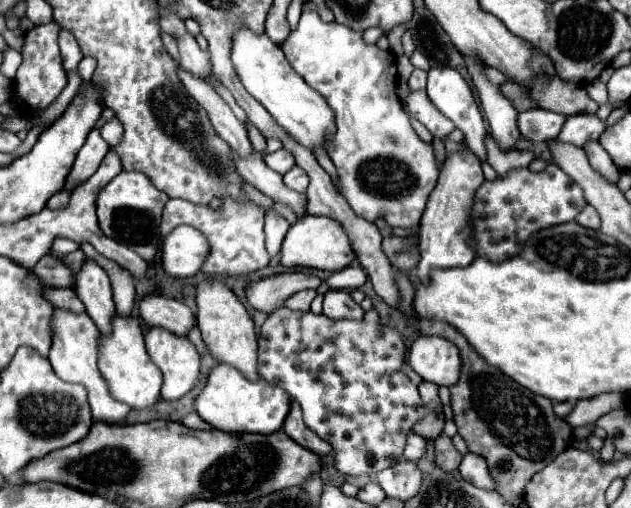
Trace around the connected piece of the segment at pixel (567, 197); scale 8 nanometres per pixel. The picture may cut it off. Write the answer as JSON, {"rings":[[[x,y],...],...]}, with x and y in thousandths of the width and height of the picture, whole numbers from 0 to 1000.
{"rings":[[[878,323],[853,343],[827,331],[808,339],[802,350],[767,358],[751,394],[754,500],[773,504],[777,512],[802,512],[818,504],[827,492],[827,480],[856,449],[906,437],[922,402],[929,402],[922,370],[916,370],[916,362],[910,362],[910,354],[903,354],[903,346]]]}

